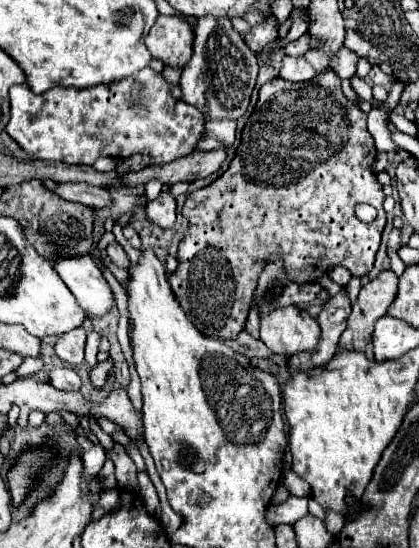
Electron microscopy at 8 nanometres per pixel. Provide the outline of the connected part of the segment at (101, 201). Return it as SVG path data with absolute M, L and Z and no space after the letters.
M60 183L54 193L58 193L62 199L90 205L94 209L106 209L112 205L112 195L108 189L92 187L86 183Z

